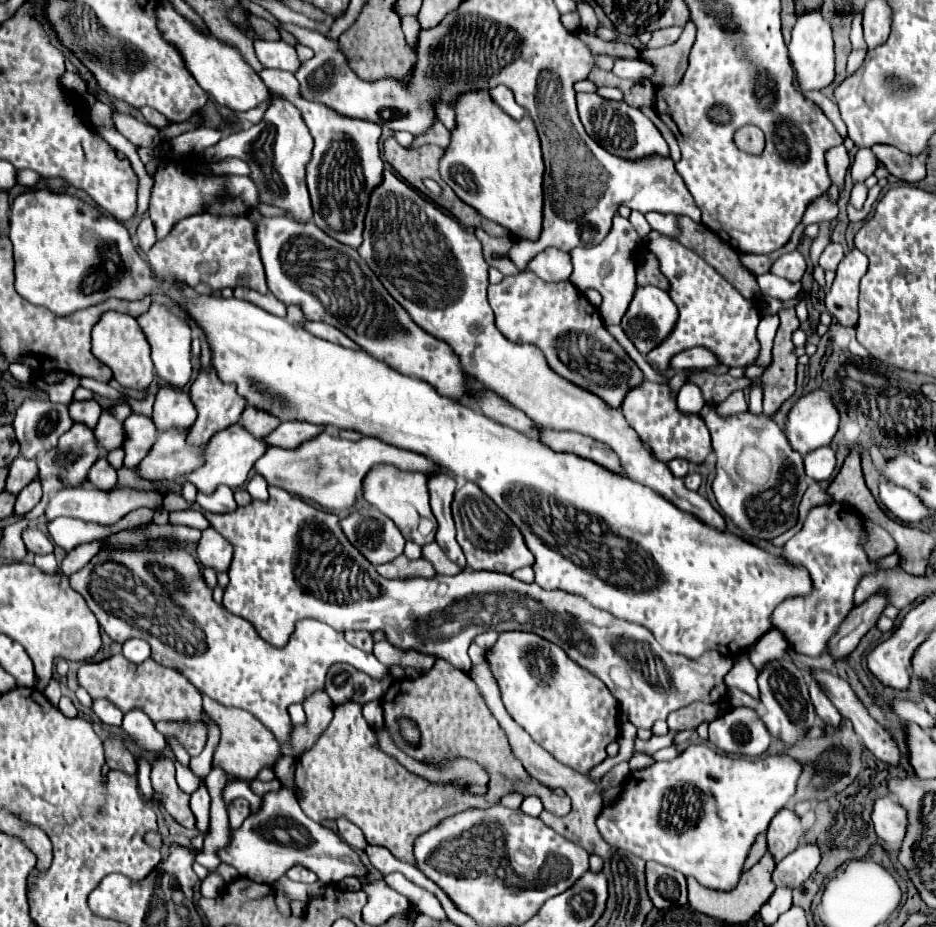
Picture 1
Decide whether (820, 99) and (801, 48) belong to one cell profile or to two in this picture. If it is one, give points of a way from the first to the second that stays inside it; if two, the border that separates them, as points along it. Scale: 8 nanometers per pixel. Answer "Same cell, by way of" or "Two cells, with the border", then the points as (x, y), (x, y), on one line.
Two cells, with the border (795, 72), (797, 73), (801, 88), (803, 90), (825, 91)

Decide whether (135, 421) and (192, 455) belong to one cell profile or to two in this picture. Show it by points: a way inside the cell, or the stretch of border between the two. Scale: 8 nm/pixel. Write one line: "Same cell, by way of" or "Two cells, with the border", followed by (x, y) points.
Two cells, with the border (136, 468), (136, 465), (139, 465), (147, 457), (147, 454), (149, 454), (151, 448), (154, 447), (155, 442), (158, 440), (158, 435), (160, 433)

